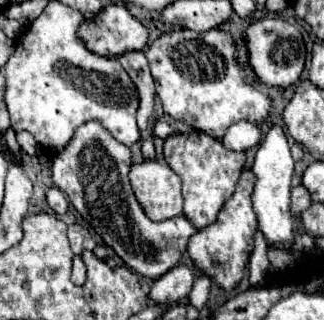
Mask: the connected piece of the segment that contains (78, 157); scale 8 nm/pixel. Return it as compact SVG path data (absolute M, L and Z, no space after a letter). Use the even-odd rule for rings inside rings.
M89 121L77 129L65 151L53 157L53 183L69 195L73 207L85 217L105 245L109 245L125 261L129 269L155 281L179 263L191 235L195 235L197 229L183 215L161 223L151 221L131 191L127 179L129 167L129 147L115 141L101 123ZM171 241L177 243L177 249L169 251Z

